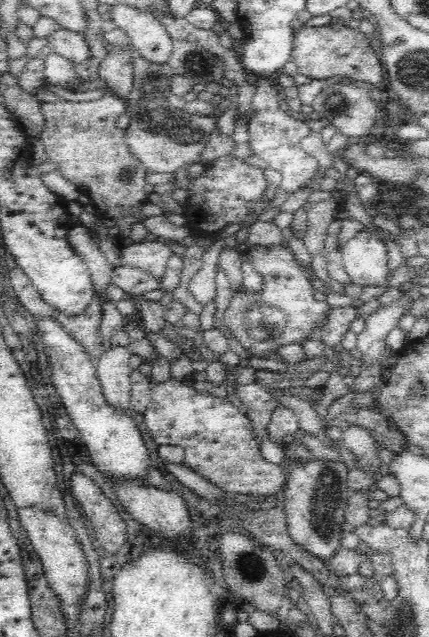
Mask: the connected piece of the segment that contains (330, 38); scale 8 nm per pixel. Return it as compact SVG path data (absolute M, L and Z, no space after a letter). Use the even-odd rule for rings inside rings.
M332 23L322 28L302 27L296 31L293 39L291 63L297 66L298 72L316 80L347 76L348 81L362 80L382 87L382 63L372 51L370 41L360 32L348 30L340 23Z

